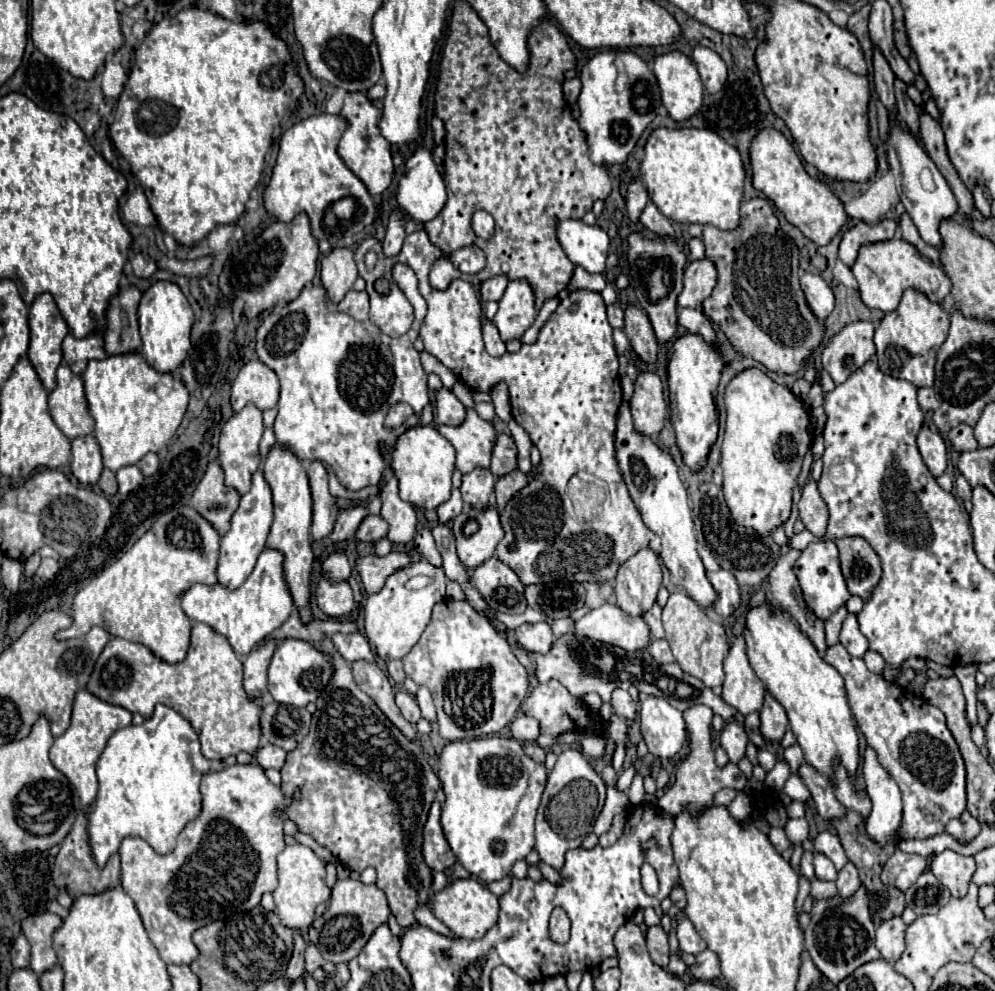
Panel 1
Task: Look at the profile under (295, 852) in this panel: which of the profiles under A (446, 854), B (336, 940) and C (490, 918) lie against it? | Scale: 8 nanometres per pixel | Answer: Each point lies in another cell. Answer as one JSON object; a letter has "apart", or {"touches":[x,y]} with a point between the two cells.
{"A":"apart","B":{"touches":[311,923]},"C":"apart"}

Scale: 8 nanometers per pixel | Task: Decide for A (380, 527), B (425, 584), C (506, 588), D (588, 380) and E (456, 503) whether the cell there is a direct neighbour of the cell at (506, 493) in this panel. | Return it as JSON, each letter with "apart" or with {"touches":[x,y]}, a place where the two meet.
{"A":"apart","B":"apart","C":"apart","D":{"touches":[516,493]},"E":"apart"}

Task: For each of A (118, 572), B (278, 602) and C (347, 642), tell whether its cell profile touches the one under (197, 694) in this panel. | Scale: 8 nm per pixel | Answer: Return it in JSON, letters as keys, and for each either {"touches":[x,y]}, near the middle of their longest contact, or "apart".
{"A":{"touches":[151,650]},"B":{"touches":[220,634]},"C":"apart"}

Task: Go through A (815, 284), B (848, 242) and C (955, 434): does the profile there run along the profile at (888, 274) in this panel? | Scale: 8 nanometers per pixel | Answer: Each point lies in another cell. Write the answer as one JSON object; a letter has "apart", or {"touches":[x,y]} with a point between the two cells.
{"A":"apart","B":{"touches":[871,243]},"C":"apart"}

